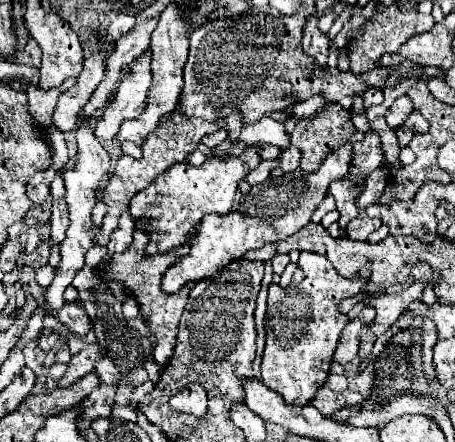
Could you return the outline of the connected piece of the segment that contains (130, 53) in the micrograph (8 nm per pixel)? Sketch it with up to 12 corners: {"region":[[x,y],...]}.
{"region":[[159,17],[135,25],[117,39],[105,77],[83,107],[103,109],[121,77],[121,67],[149,49]]}

